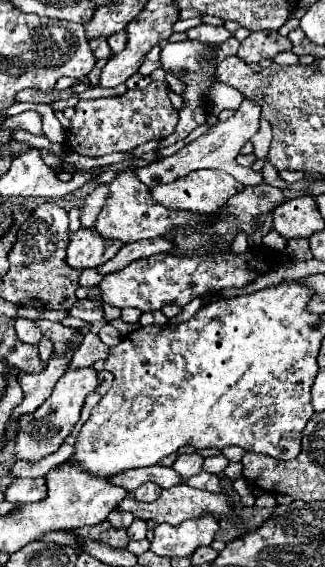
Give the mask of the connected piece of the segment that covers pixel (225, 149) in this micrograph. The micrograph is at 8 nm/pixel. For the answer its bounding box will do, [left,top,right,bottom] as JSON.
[137,99,263,187]

